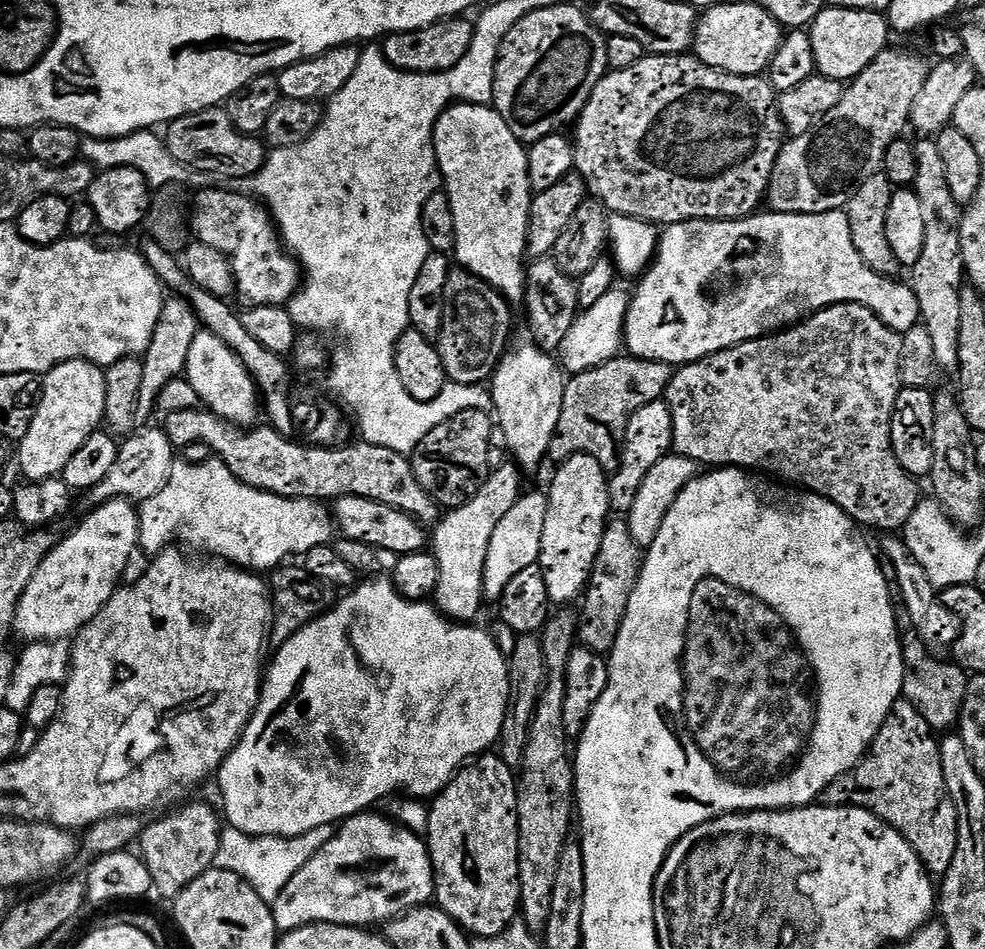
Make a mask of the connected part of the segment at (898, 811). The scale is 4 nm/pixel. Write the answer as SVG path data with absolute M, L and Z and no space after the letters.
M899 699L872 740L872 747L822 797L829 808L864 808L895 828L933 877L942 878L958 846L958 814L946 790L937 733L906 699Z

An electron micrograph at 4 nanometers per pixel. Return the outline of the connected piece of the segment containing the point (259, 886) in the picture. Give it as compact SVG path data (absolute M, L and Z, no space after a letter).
M327 824L318 826L318 830L310 830L301 836L251 836L242 830L228 826L220 833L215 867L238 874L238 878L242 878L256 891L258 898L271 902L278 898L278 894L282 894L282 890L286 890L286 882L290 882L290 878L294 878L294 874L302 870L302 866L306 866L306 862L310 862L310 858L314 858L314 854L318 854L318 850L326 846L326 842L330 842L333 831L333 825Z

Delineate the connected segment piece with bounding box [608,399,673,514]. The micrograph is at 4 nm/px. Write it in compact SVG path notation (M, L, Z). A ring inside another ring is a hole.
M658 399L642 406L642 410L637 410L626 426L618 470L608 477L609 509L616 514L627 514L630 506L634 506L634 498L638 495L638 486L642 486L642 478L646 478L650 469L672 451L672 419L668 405L663 399Z

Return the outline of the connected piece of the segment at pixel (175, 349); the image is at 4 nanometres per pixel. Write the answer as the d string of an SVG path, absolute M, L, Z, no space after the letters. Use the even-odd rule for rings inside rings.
M175 294L165 299L162 314L158 314L158 326L154 326L154 338L150 338L150 346L142 357L142 388L138 390L136 402L137 421L151 421L148 419L151 418L152 411L154 413L157 411L163 387L185 375L191 343L201 330L200 319L196 317L187 300Z

